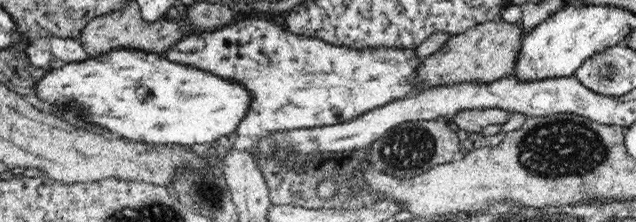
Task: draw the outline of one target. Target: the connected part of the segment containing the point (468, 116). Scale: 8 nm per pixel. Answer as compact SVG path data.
M472 108L472 110L460 110L456 116L448 118L455 128L461 128L468 132L479 132L489 124L504 124L508 120L508 111L499 108Z

